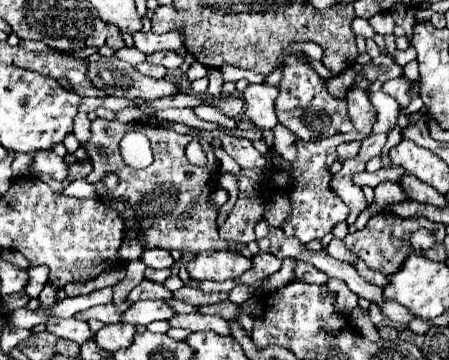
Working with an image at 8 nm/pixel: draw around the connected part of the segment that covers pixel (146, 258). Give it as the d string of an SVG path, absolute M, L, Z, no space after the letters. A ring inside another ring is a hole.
M152 248L152 250L146 250L140 260L148 266L148 268L170 268L174 264L174 258L170 256L170 252L166 250L160 250L160 248Z

